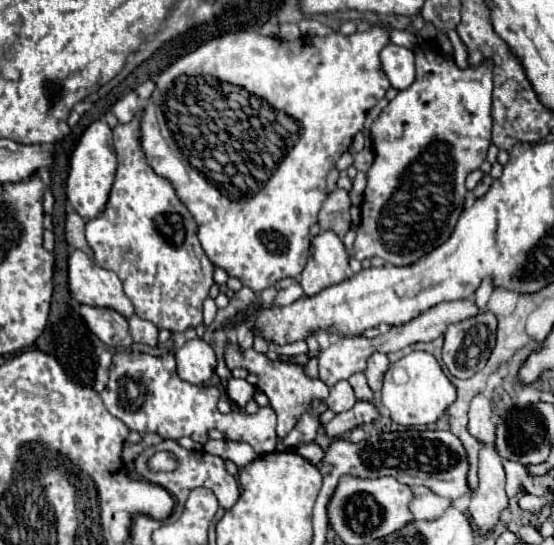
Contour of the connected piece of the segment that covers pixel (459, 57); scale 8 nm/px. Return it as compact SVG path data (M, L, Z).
M449 30L447 36L449 36L449 40L451 40L453 48L455 48L453 59L456 65L459 66L459 68L467 68L467 48L463 46L463 42L459 40L459 36L457 36L455 30Z

